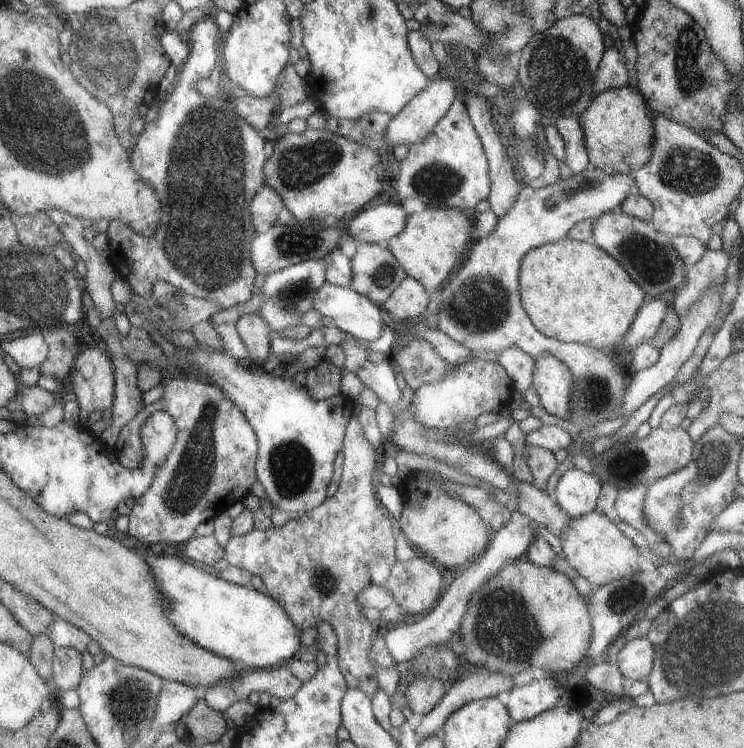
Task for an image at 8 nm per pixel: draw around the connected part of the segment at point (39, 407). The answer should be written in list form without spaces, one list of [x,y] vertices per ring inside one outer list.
[[[16,376],[16,394],[15,402],[17,408],[21,409],[28,418],[32,418],[32,421],[37,419],[42,412],[45,412],[49,406],[58,402],[57,393],[50,393],[37,386],[37,384],[26,387],[18,382],[18,376]]]

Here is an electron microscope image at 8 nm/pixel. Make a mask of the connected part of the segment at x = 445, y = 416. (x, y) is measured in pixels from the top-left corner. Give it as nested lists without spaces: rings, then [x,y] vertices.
[[[471,358],[467,363],[450,365],[448,371],[434,383],[421,385],[412,395],[410,410],[415,420],[429,429],[453,429],[466,420],[476,419],[483,412],[497,412],[505,408],[514,385],[510,376],[496,362]]]

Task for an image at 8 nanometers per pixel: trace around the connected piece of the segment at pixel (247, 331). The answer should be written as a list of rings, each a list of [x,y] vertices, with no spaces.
[[[257,313],[242,314],[235,322],[235,330],[245,345],[249,357],[245,361],[252,363],[257,358],[267,356],[271,332],[268,324]]]

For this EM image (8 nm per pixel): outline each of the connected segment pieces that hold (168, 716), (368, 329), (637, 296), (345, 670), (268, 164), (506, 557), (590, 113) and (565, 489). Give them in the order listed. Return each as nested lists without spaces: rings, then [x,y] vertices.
[[[163,681],[156,696],[150,730],[176,723],[196,702],[204,697],[204,686],[189,686],[177,681]]]
[[[324,282],[312,296],[316,299],[311,310],[320,314],[323,318],[327,316],[327,318],[333,320],[331,326],[339,328],[345,334],[350,334],[351,338],[370,343],[379,338],[382,333],[386,323],[379,313],[381,306],[371,302],[366,296],[354,293],[348,286],[335,286]]]
[[[567,236],[522,256],[518,272],[520,305],[533,328],[561,342],[581,342],[611,353],[632,323],[645,293],[604,250]]]
[[[357,416],[349,419],[340,450],[343,456],[341,478],[330,497],[325,497],[321,504],[308,510],[300,518],[285,522],[278,530],[273,527],[266,530],[253,528],[240,535],[231,535],[222,547],[222,558],[229,567],[237,567],[259,576],[265,586],[264,594],[275,599],[284,608],[288,619],[297,629],[313,627],[319,621],[329,622],[336,634],[336,667],[346,682],[346,688],[359,689],[371,696],[378,688],[376,670],[371,665],[369,654],[371,641],[376,635],[371,630],[369,621],[360,614],[362,608],[355,603],[355,596],[369,585],[367,565],[375,554],[381,554],[387,564],[395,560],[395,540],[391,522],[385,518],[386,512],[376,498],[373,472],[381,458],[376,448],[362,435]]]
[[[307,128],[301,133],[287,133],[279,140],[274,141],[273,152],[264,160],[262,166],[263,186],[251,197],[250,221],[253,230],[261,222],[270,225],[277,222],[277,214],[285,207],[297,222],[335,222],[340,223],[348,217],[354,216],[355,212],[365,206],[371,198],[376,197],[388,188],[383,180],[381,155],[358,142],[347,140],[342,136],[327,132],[325,129]]]
[[[512,511],[510,519],[501,528],[491,532],[484,551],[469,564],[457,570],[453,582],[440,593],[429,611],[403,624],[389,626],[381,638],[384,640],[388,655],[393,658],[395,664],[413,659],[429,645],[443,643],[443,640],[447,640],[457,630],[471,594],[486,580],[489,580],[505,563],[525,556],[526,549],[536,534],[531,528],[530,522],[531,520],[525,515]]]
[[[629,85],[603,91],[577,116],[584,134],[588,162],[607,174],[631,175],[645,164],[652,153],[652,111],[642,94]]]
[[[575,467],[565,470],[555,485],[556,505],[569,517],[581,517],[596,509],[601,483],[595,475]]]

